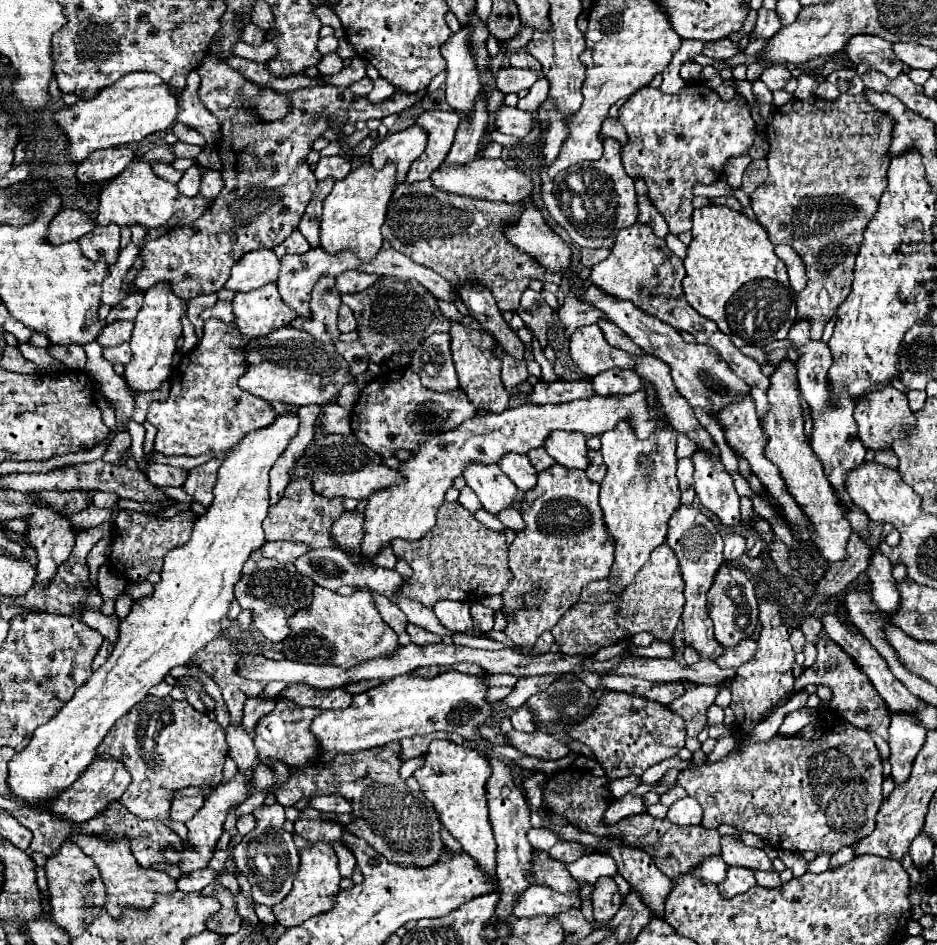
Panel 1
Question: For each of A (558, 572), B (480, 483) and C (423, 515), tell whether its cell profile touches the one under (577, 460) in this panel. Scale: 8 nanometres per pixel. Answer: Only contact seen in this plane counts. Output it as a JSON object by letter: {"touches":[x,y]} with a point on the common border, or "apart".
{"A":{"touches":[568,467]},"B":"apart","C":{"touches":[563,429]}}

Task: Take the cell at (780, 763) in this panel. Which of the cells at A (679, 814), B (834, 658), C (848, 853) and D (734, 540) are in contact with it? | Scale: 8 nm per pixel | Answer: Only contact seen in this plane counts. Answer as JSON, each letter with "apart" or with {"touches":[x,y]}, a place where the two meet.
{"A":{"touches":[699,804]},"B":{"touches":[856,726]},"C":{"touches":[842,848]},"D":"apart"}

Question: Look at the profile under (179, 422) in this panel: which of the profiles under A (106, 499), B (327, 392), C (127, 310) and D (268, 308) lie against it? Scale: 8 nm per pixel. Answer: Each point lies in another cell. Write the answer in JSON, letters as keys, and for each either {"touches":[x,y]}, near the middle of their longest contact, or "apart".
{"A":"apart","B":{"touches":[244,372]},"C":"apart","D":{"touches":[238,330]}}

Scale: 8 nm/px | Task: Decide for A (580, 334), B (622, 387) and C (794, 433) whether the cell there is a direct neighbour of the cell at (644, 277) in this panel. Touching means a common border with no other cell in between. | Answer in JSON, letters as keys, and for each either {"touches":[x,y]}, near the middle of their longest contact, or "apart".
{"A":"apart","B":"apart","C":{"touches":[765,397]}}

